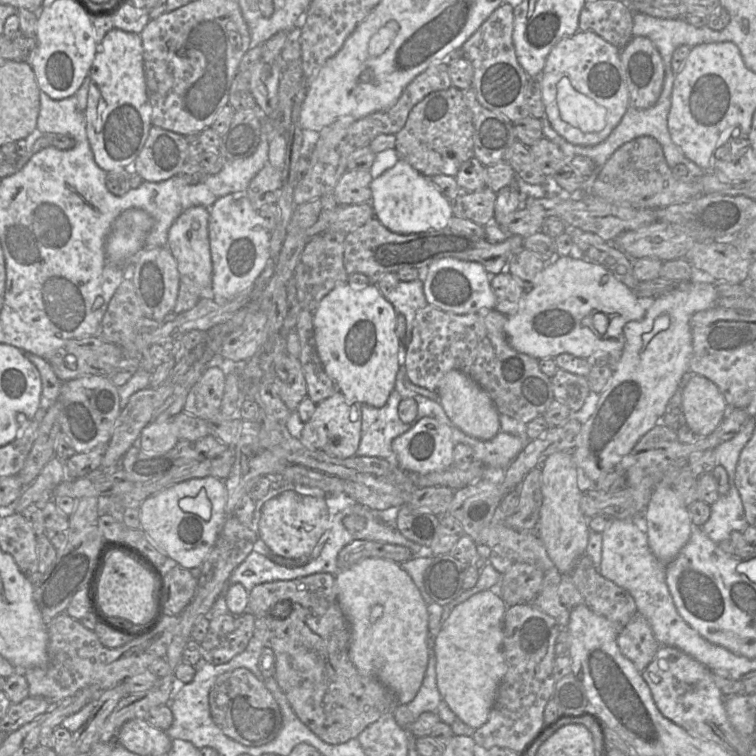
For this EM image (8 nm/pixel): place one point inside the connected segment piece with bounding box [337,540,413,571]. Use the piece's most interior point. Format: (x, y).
(357, 550)

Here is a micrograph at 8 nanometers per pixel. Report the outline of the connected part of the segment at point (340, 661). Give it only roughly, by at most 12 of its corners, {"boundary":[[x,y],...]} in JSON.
{"boundary":[[335,575],[256,585],[274,677],[332,745],[393,715],[349,658]]}

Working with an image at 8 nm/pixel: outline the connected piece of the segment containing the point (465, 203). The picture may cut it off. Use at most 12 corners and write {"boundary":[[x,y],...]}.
{"boundary":[[460,188],[455,217],[481,226],[495,221],[496,193]]}

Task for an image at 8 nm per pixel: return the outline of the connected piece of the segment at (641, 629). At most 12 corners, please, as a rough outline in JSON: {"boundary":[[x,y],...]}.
{"boundary":[[637,615],[618,634],[621,653],[639,672],[660,644]]}

